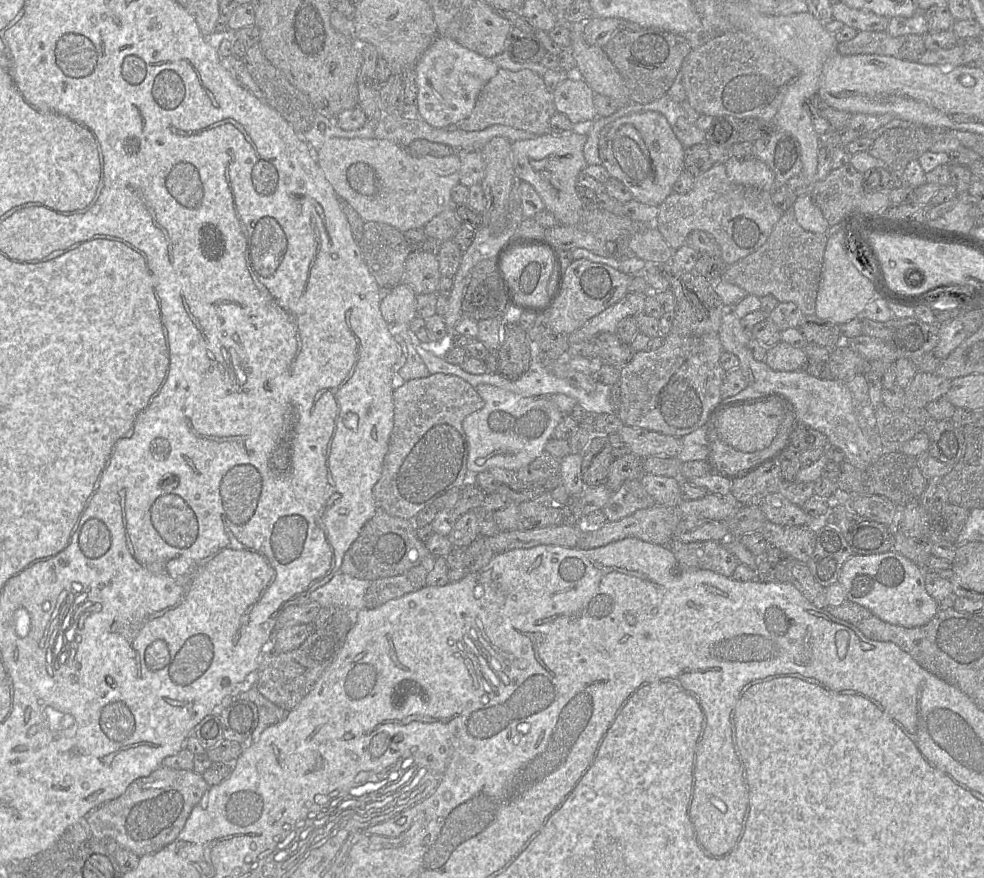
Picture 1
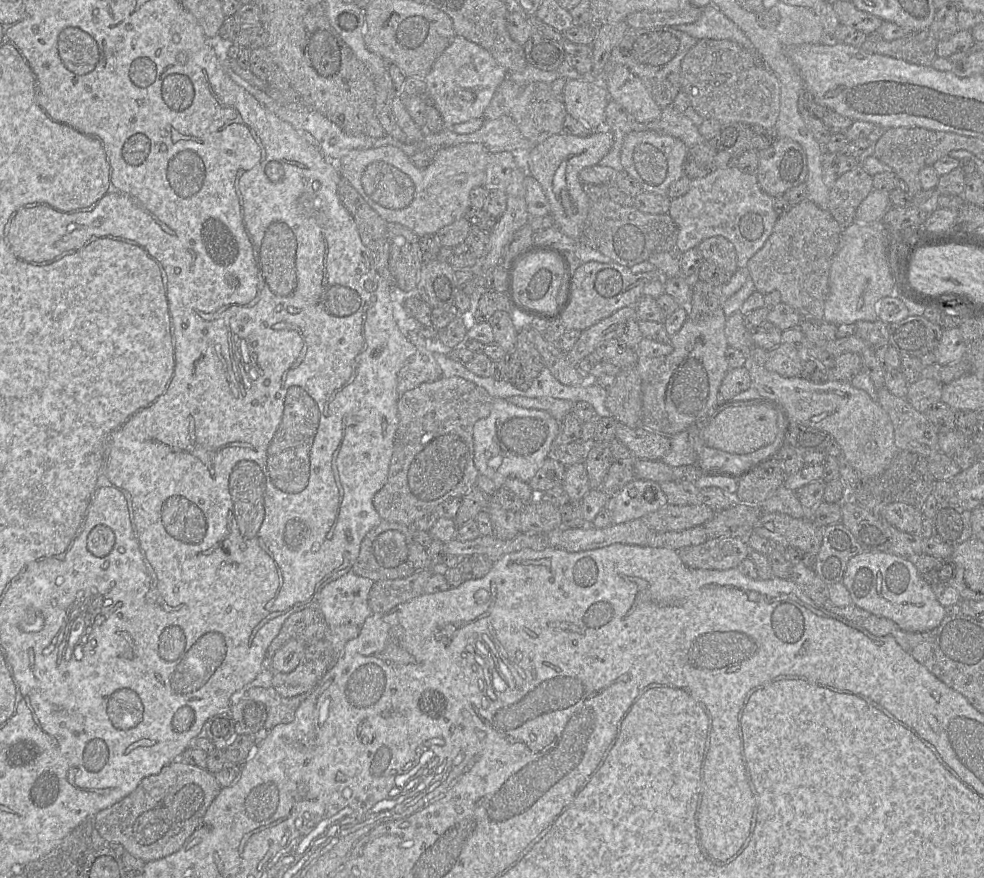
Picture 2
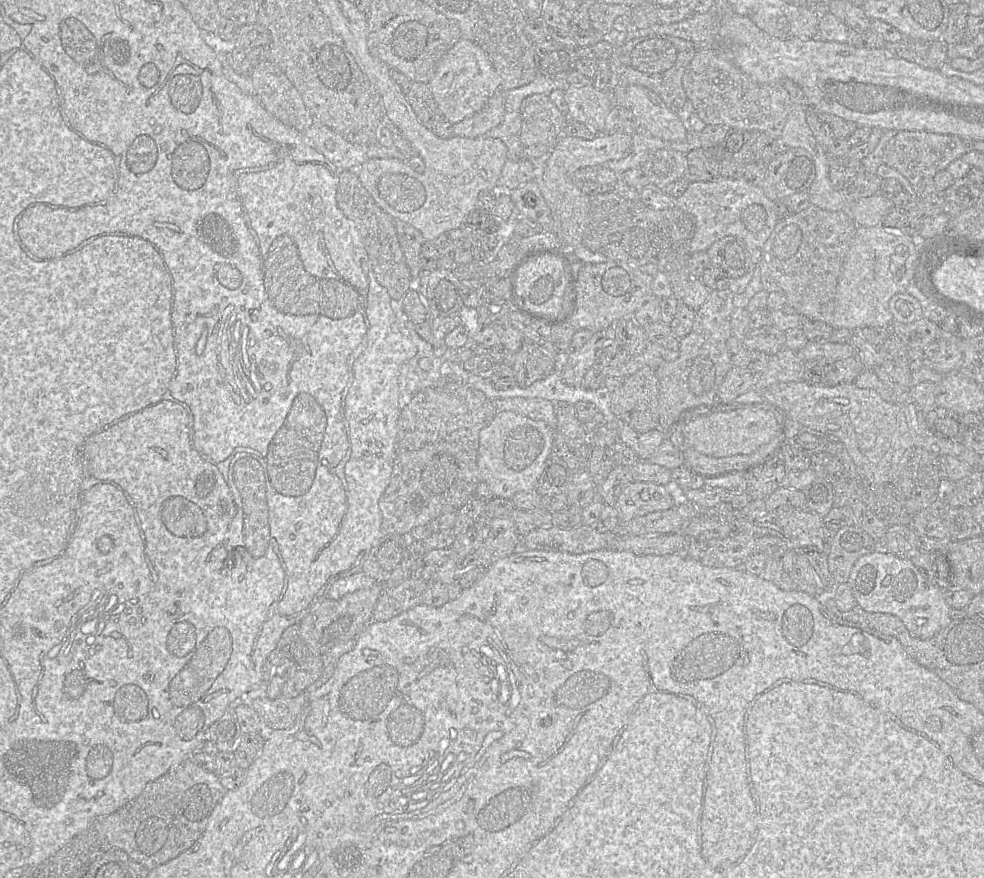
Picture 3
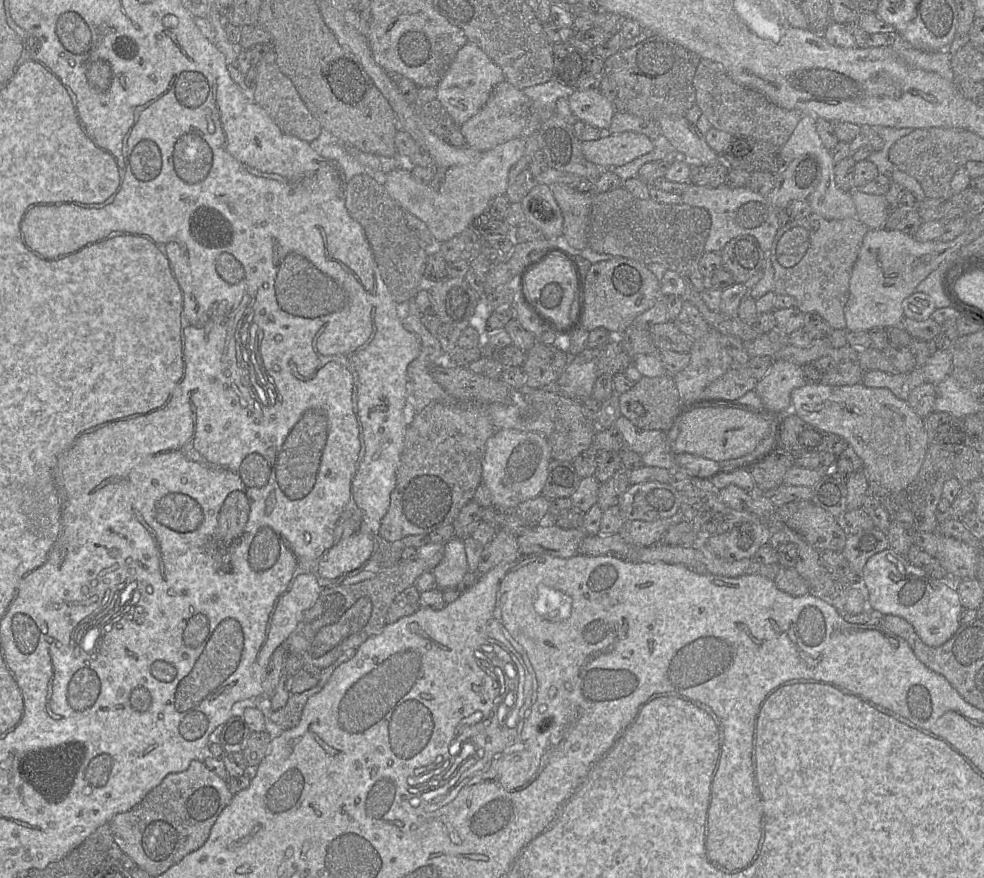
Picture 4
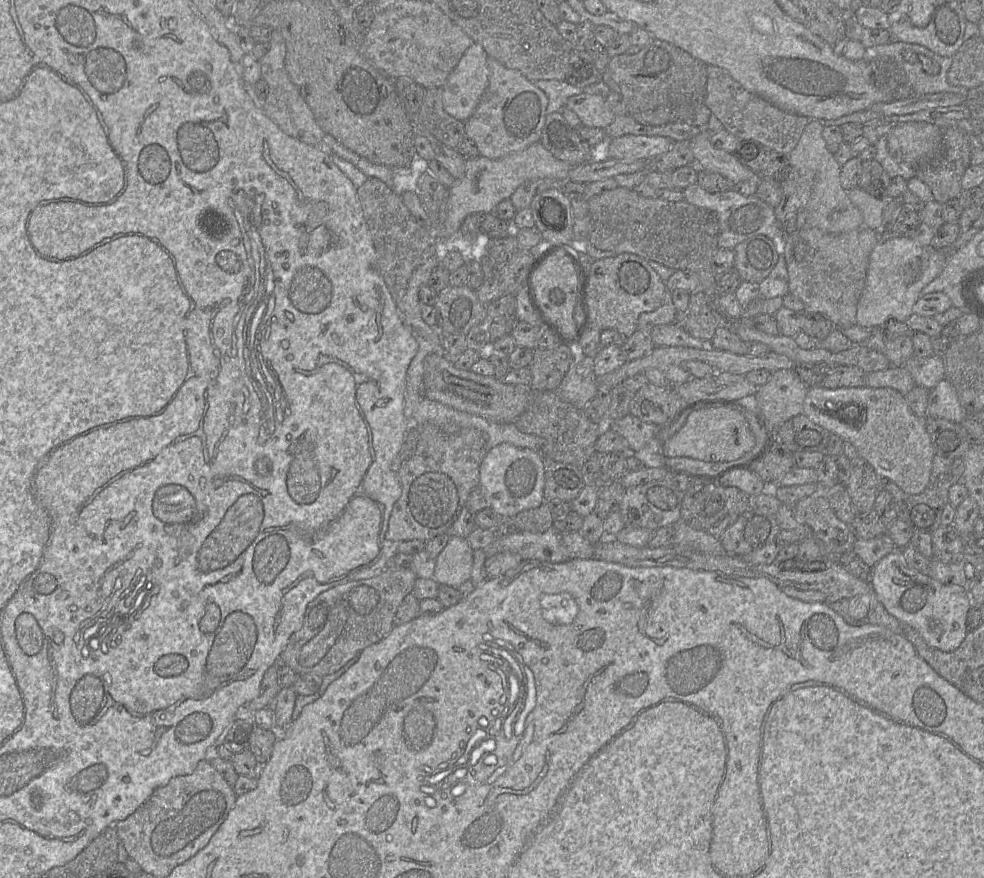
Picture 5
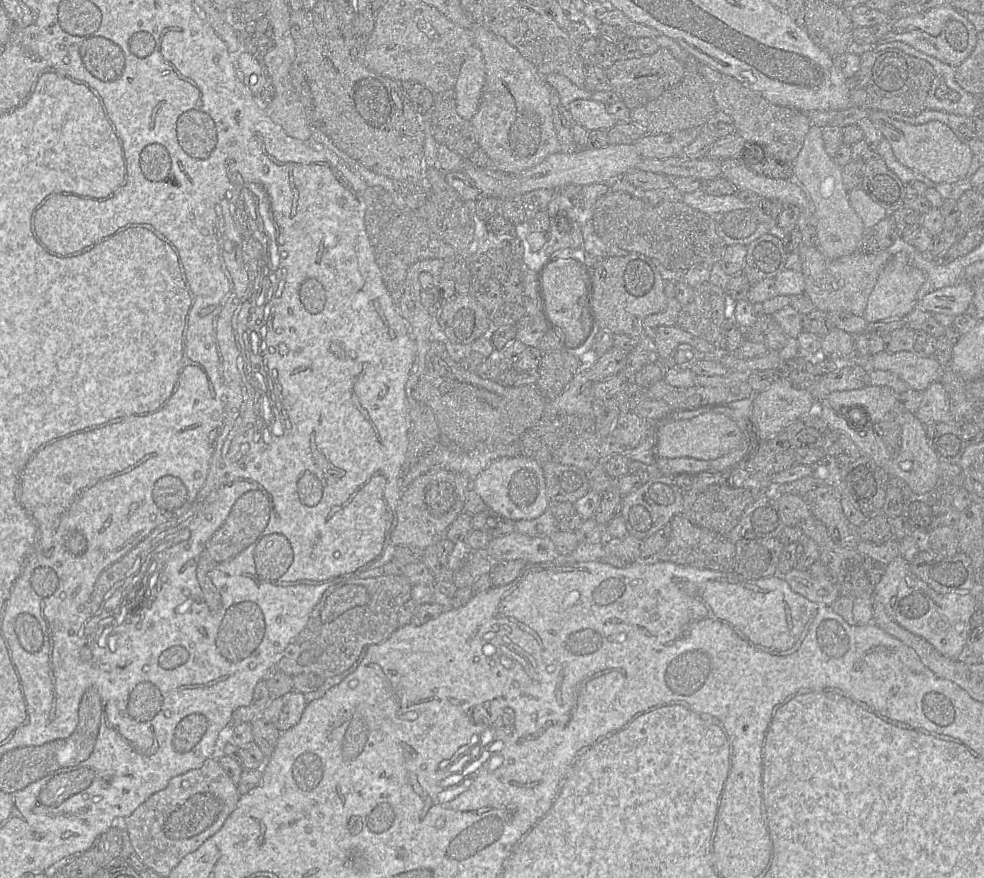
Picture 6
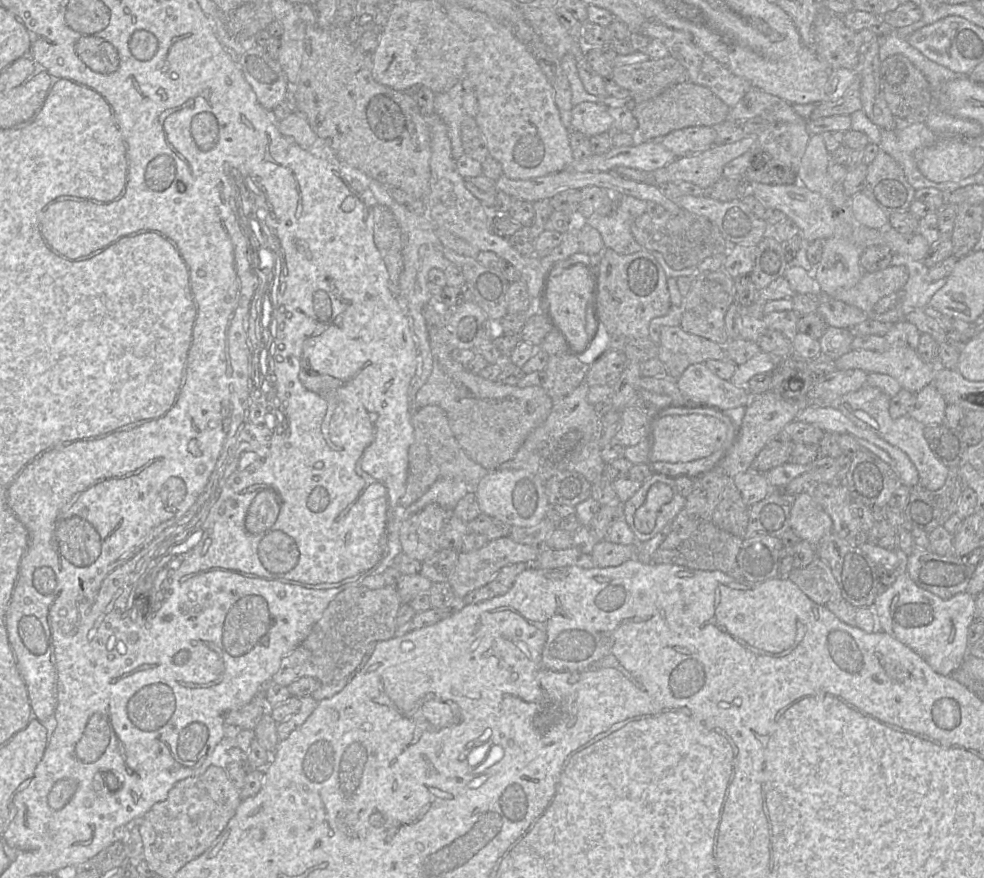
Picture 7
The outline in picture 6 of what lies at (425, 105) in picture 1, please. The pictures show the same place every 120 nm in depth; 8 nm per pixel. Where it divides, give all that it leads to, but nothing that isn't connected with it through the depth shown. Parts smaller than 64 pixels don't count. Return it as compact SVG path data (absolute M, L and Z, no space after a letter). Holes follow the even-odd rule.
M473 45L467 51L453 88L456 111L463 119L470 120L477 112L485 80L482 52Z

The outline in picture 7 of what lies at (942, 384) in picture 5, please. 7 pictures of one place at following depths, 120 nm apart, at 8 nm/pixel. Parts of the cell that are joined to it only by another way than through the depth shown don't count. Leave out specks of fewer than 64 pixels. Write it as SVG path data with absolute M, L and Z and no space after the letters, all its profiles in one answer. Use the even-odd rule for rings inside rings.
M931 383L915 393L914 405L909 411L909 416L924 426L944 424L946 408L946 400Z

